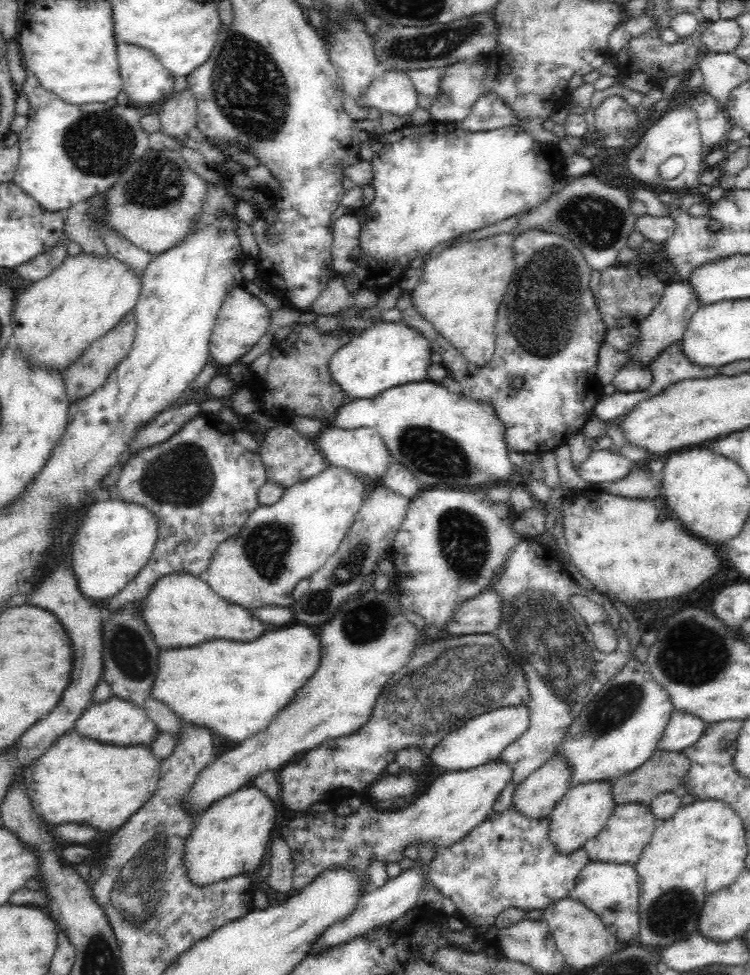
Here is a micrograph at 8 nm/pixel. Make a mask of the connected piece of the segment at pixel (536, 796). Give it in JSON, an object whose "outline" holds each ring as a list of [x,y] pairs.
{"outline":[[[556,752],[517,786],[512,805],[528,818],[548,817],[570,790],[571,776],[570,765]]]}

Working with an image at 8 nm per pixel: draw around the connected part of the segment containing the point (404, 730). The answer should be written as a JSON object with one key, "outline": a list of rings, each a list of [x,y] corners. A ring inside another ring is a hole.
{"outline":[[[494,633],[477,635],[449,635],[432,644],[420,644],[410,654],[404,668],[394,672],[386,687],[378,696],[371,711],[372,716],[356,732],[338,738],[324,740],[316,748],[306,751],[280,769],[282,798],[290,810],[307,812],[309,806],[324,801],[329,792],[361,792],[380,779],[387,765],[395,760],[395,753],[409,746],[431,750],[450,732],[462,726],[475,716],[502,707],[524,704],[529,696],[528,683],[518,661],[508,655],[506,647]]]}

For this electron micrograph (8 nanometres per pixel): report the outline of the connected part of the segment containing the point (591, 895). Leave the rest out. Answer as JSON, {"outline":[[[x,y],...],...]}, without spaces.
{"outline":[[[590,861],[578,875],[576,886],[570,898],[585,904],[595,915],[598,915],[606,928],[620,942],[637,938],[638,928],[638,875],[633,864]]]}

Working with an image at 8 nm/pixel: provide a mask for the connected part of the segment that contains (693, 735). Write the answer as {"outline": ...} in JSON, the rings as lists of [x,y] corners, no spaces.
{"outline":[[[674,710],[658,742],[658,749],[682,753],[686,747],[700,740],[707,725],[698,716]]]}

